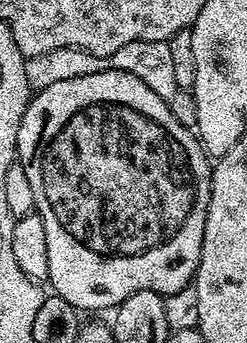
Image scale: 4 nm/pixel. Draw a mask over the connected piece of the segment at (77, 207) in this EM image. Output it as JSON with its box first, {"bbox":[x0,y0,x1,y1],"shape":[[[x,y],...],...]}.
{"bbox":[16,69,213,311],"shape":[[[104,69],[101,73],[82,75],[80,78],[62,79],[39,90],[29,100],[18,127],[16,156],[26,171],[26,179],[34,191],[35,212],[46,223],[46,251],[50,254],[48,281],[55,296],[66,299],[77,311],[84,309],[115,310],[134,291],[154,291],[161,295],[177,293],[193,284],[196,268],[202,255],[202,235],[206,231],[206,211],[210,207],[213,162],[200,144],[193,130],[182,127],[170,111],[167,100],[160,98],[146,87],[137,76],[126,71]]]}

